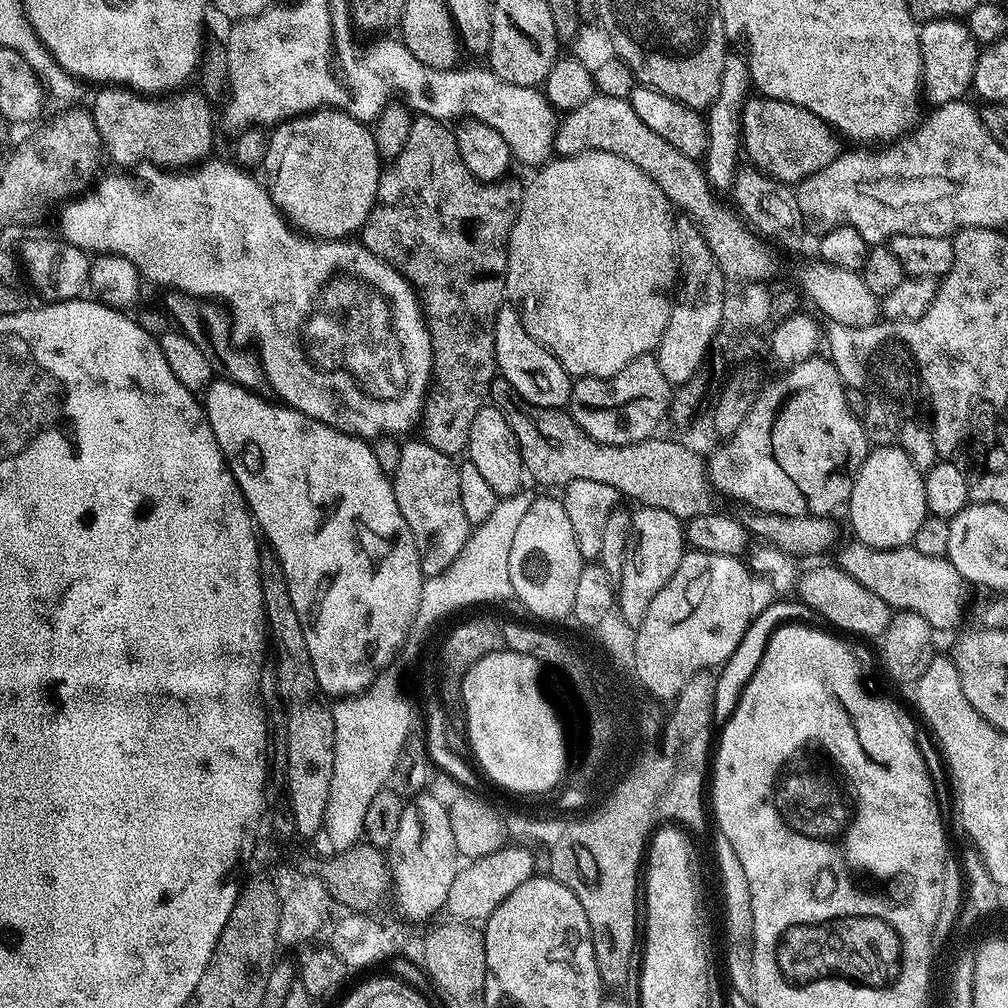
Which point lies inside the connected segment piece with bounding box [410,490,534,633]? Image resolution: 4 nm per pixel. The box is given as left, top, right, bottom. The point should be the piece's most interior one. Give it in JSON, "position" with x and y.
{"position":[481,574]}

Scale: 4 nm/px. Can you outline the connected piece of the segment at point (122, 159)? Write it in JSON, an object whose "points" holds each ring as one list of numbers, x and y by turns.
{"points":[[101,87,97,91,100,93,91,97,90,111,107,159,109,156,116,166,140,164,145,160,145,165,165,166,170,170,203,161,211,153,208,151,212,148,214,108,200,90,188,91,149,98,128,88]]}

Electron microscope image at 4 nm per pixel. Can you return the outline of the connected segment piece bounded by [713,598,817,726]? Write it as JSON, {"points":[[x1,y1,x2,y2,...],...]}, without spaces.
{"points":[[778,598,778,601,770,603,760,609,753,615,750,626,747,627,746,633,742,636,741,642,734,648,733,654,724,661,719,667,716,674,715,696,714,696,714,714,713,723,722,726,725,721,732,716,737,708,737,703,740,701,740,696,744,692,750,678,756,672,761,664,762,654,765,653,765,648,768,645,769,638,776,628,785,623,791,622,812,622,817,619,816,611,812,607,806,606,799,599,784,600,788,598]]}

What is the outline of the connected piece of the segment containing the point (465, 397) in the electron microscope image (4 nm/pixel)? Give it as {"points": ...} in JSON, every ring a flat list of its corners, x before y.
{"points":[[417,115,410,126,410,138,406,141,406,146,402,146,402,154,394,158,381,171,378,182,378,194,370,214,366,218,364,227,360,229,359,239,371,250,377,252,381,258,393,264,399,272,412,283,412,287,417,293,422,294,422,310,428,321,428,332,432,335,432,383,428,391,428,399,425,401,422,413,422,438,434,450,442,450,442,454,456,458,467,449,470,438,470,422,474,422,474,414,485,407,488,400,488,387,492,385,493,378,498,374,496,367,496,347,494,346,494,326,496,325,496,315,498,310,505,307,506,293,506,270,508,269,508,239,510,230,518,218,520,203,524,197,524,188,516,185,512,178,505,178,499,182,485,182,474,178,470,170,466,170,466,162,462,162,462,154,458,150,456,133,443,120,435,120,429,116]]}

